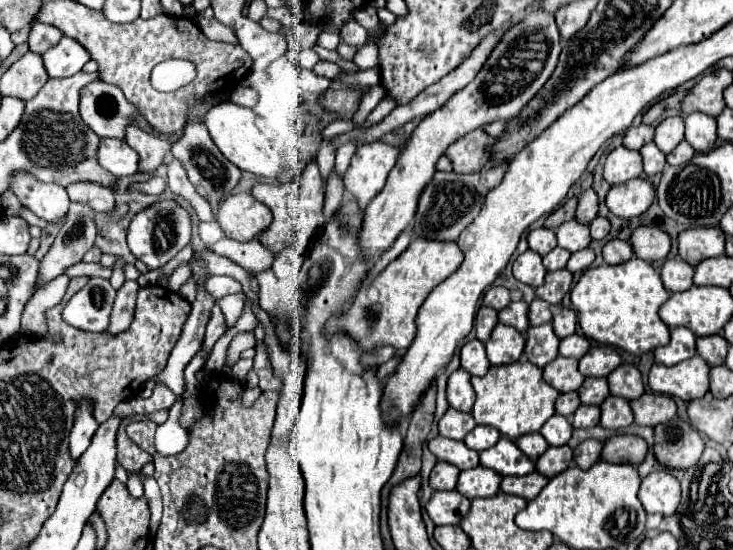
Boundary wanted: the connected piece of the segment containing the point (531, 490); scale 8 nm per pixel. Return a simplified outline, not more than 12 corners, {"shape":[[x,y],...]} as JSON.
{"shape":[[539,472],[505,476],[501,490],[533,500],[547,482]]}

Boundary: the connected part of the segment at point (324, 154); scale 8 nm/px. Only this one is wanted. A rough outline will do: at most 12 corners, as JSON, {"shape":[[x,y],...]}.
{"shape":[[329,140],[321,142],[317,164],[321,178],[327,184],[333,168],[335,154]]}

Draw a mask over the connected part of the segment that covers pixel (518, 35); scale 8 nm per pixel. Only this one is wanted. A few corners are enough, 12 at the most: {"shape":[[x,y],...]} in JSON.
{"shape":[[543,10],[503,34],[471,84],[427,114],[365,208],[379,256],[413,222],[451,142],[513,120],[561,52]]}

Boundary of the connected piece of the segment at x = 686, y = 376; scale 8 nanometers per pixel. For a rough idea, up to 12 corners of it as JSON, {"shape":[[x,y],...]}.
{"shape":[[701,356],[675,366],[653,364],[653,392],[691,402],[709,392]]}

